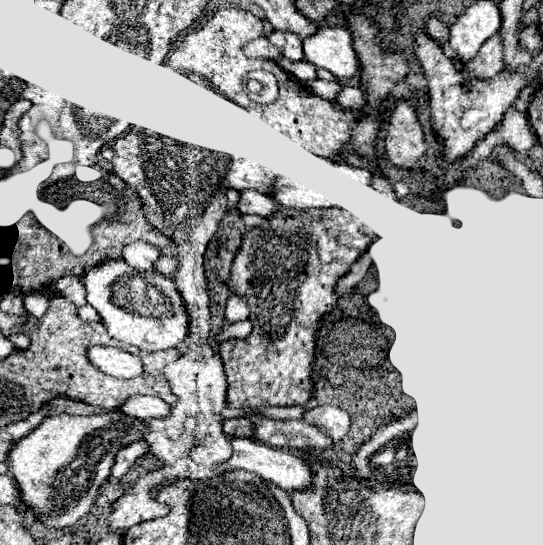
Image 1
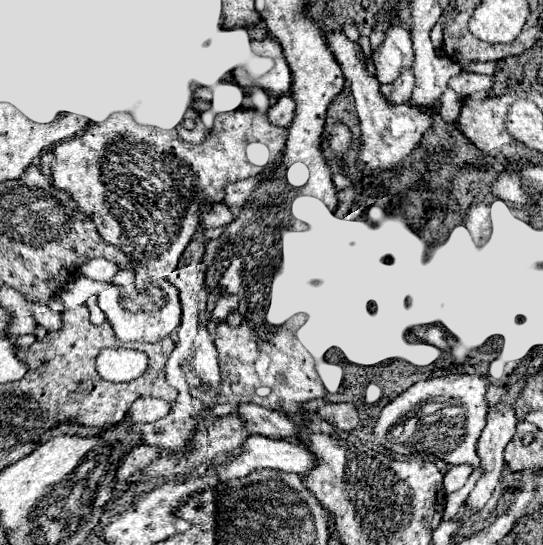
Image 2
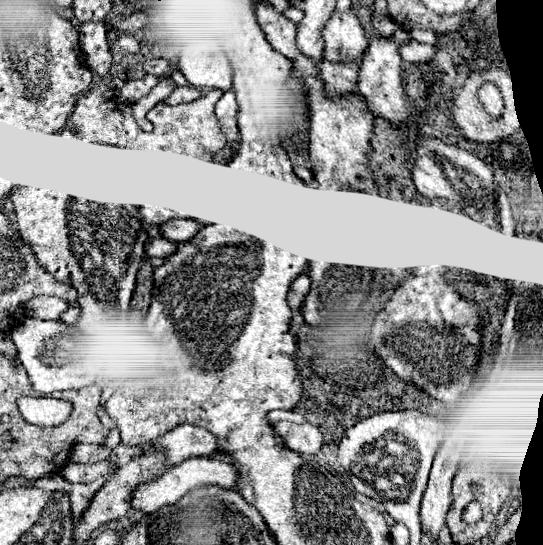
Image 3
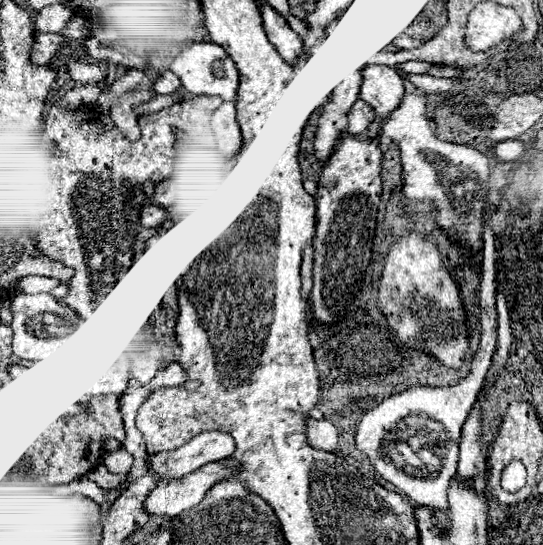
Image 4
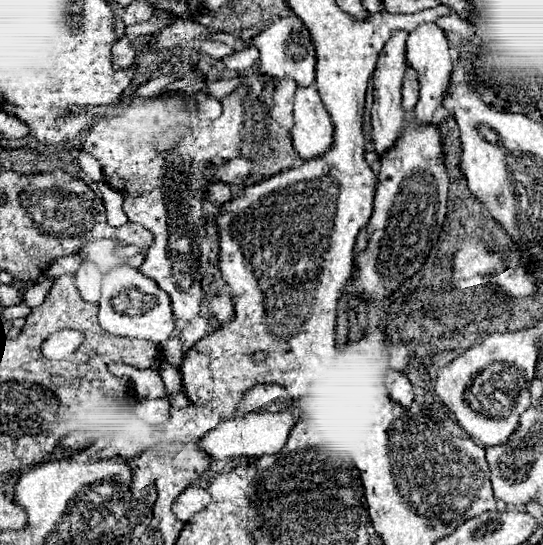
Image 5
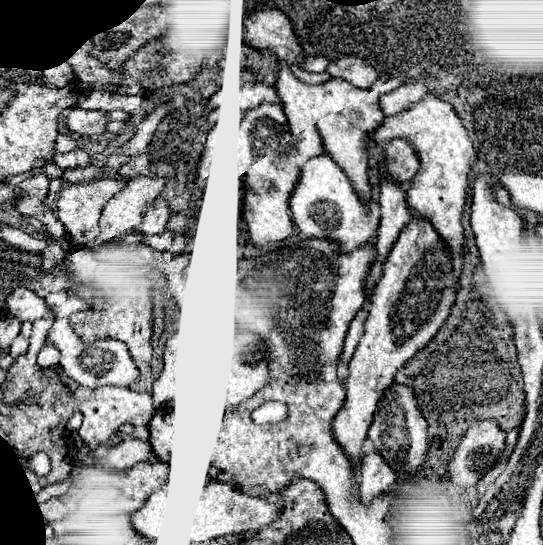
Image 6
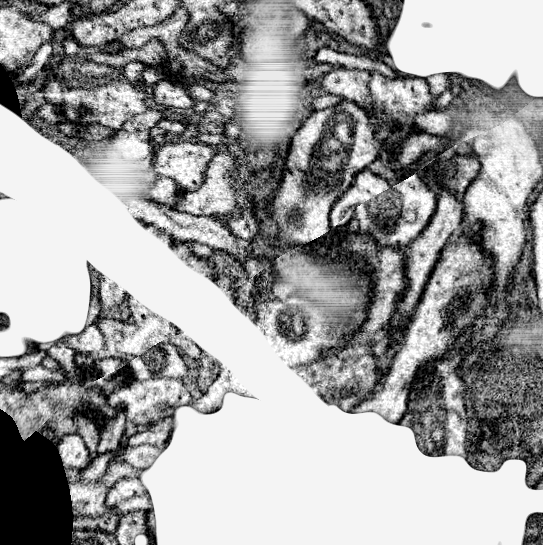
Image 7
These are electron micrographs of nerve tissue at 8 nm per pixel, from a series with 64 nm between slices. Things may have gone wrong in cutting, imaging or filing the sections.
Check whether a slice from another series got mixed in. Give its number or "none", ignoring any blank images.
none

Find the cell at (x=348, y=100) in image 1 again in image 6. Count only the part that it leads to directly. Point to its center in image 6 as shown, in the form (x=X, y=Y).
(x=325, y=205)

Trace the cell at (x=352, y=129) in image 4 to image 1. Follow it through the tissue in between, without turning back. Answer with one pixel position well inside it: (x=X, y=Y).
(x=489, y=61)

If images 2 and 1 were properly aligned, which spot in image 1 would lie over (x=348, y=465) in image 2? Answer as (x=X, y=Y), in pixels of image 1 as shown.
(x=327, y=486)

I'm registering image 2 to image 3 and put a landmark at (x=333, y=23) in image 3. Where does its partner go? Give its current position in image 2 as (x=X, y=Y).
(x=392, y=50)

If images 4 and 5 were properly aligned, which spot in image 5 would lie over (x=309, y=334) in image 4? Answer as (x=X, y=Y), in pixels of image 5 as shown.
(x=361, y=292)

